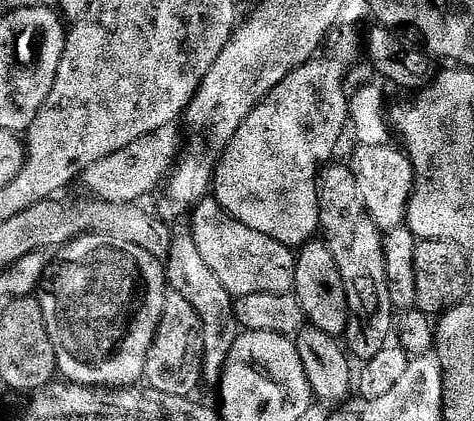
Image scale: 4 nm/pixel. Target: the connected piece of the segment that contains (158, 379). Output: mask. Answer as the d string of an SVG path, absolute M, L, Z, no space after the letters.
M173 292L167 296L166 303L160 306L154 340L144 364L144 382L158 392L190 398L202 379L202 322L185 295Z

